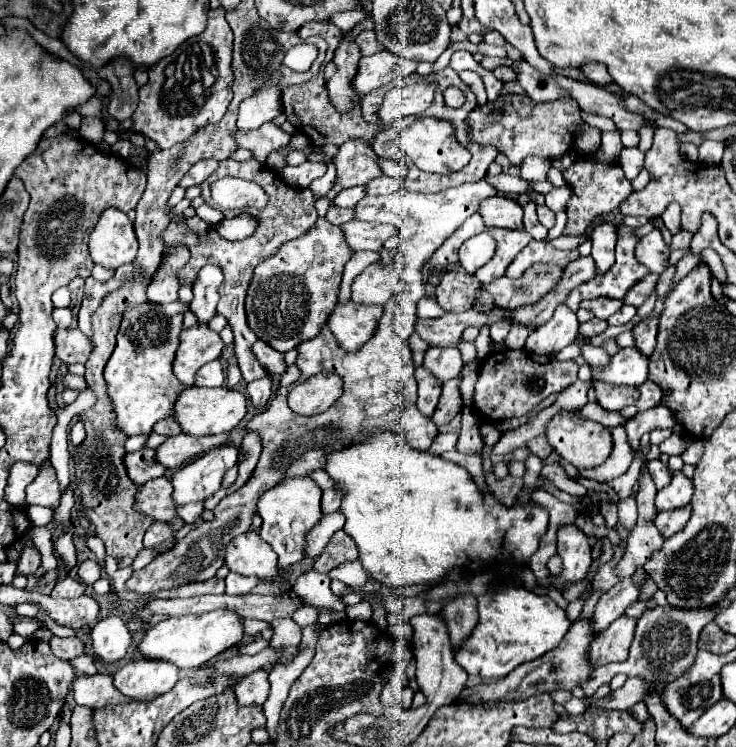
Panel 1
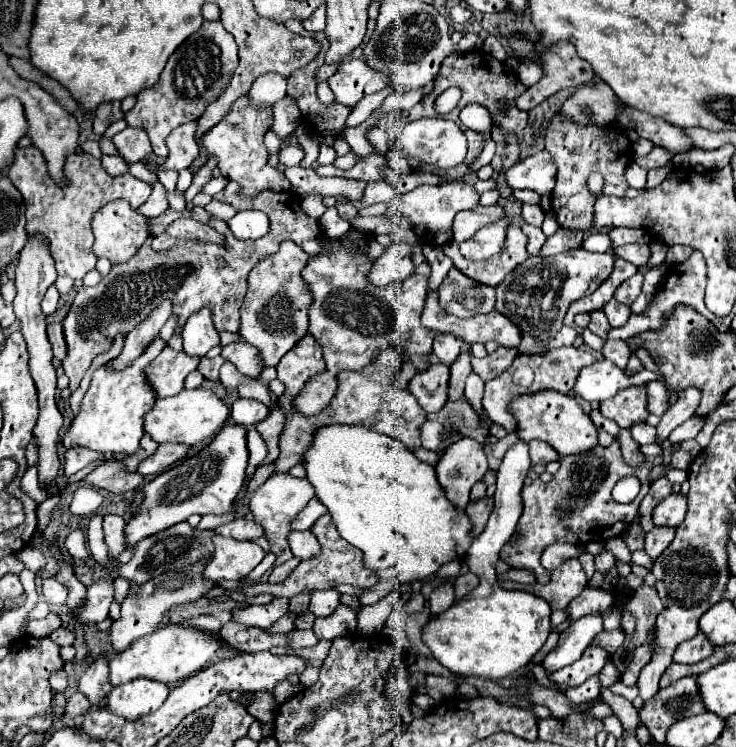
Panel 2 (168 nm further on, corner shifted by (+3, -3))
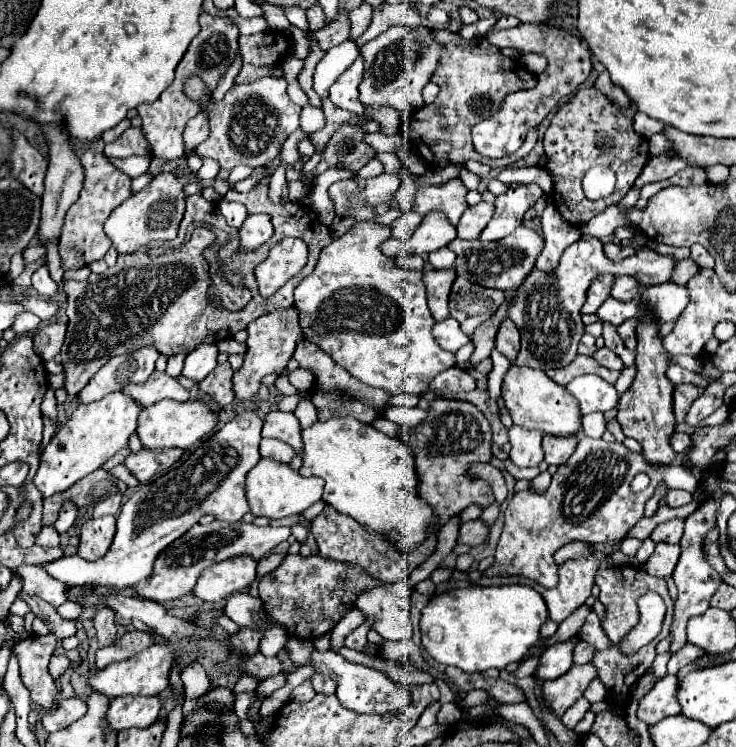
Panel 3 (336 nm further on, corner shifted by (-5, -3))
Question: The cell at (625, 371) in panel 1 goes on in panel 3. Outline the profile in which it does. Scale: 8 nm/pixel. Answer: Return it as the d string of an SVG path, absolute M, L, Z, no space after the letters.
M596 375L576 377L576 381L568 383L566 389L580 403L582 415L588 415L588 413L594 413L594 411L606 413L618 401L618 393L616 393L614 385L606 383L604 379L600 379Z

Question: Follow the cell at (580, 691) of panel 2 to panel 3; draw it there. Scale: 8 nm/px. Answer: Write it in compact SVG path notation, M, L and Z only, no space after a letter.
M580 697L564 715L562 715L562 723L568 727L568 729L574 729L576 727L576 723L584 717L584 713L588 711L588 707L590 707L590 703L584 699L584 697Z

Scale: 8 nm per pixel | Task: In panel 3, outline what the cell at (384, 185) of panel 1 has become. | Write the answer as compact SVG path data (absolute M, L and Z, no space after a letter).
M382 173L370 179L354 175L350 179L336 181L328 191L336 215L340 215L342 219L350 217L356 221L370 221L372 217L376 217L376 205L390 203L398 187L400 179L396 175Z

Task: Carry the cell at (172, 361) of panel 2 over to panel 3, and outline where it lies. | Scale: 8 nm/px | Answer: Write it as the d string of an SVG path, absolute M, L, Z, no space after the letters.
M154 371L146 383L126 385L122 393L142 407L150 407L162 399L174 399L174 401L188 399L188 391L178 383L178 379L172 379L166 373L158 373L158 371Z

